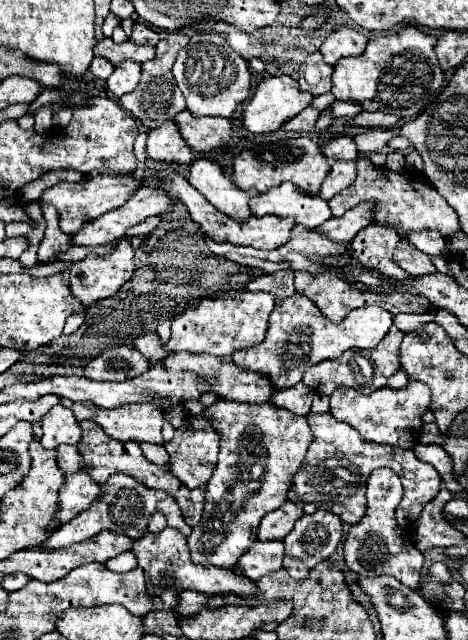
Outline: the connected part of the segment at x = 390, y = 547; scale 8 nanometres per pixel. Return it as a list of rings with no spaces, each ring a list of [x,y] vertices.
[[[373,470],[373,474],[367,480],[367,512],[365,516],[349,528],[349,534],[345,538],[345,564],[349,570],[357,572],[359,576],[369,576],[369,574],[387,574],[397,578],[401,584],[407,588],[417,590],[419,580],[421,580],[421,566],[423,566],[423,554],[415,548],[413,538],[409,532],[405,532],[397,520],[395,520],[395,510],[401,502],[403,488],[401,488],[401,478],[393,474],[393,470]]]

